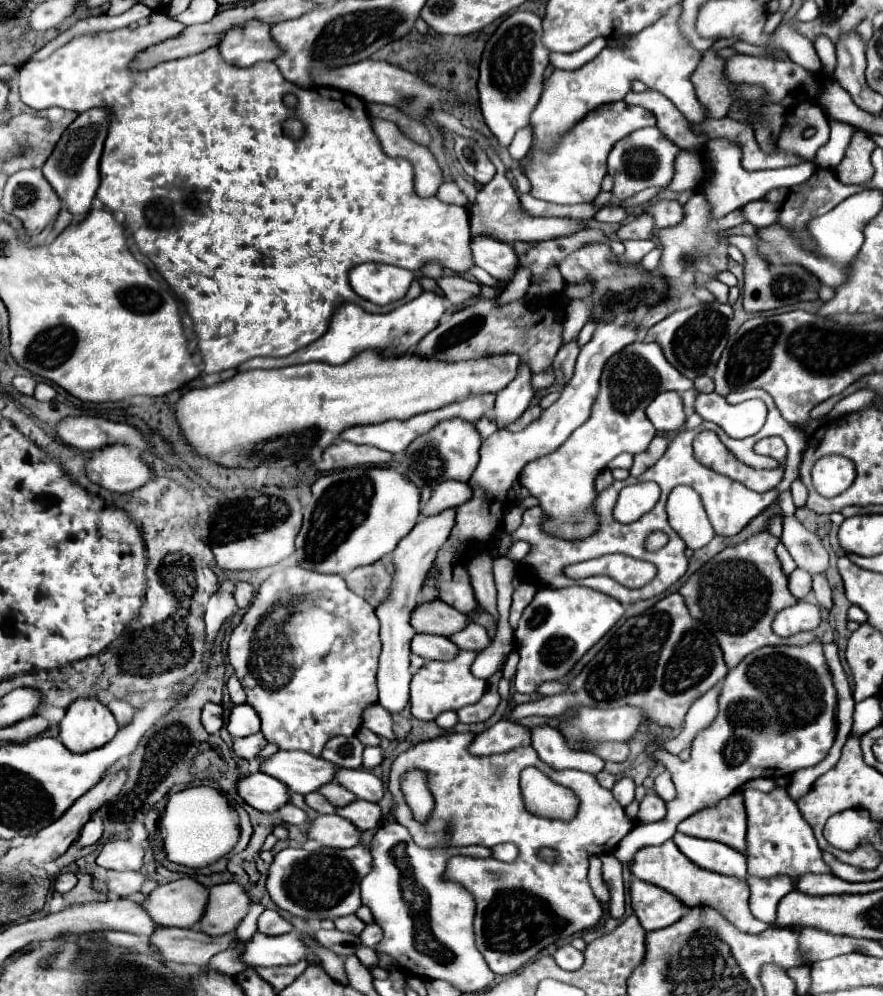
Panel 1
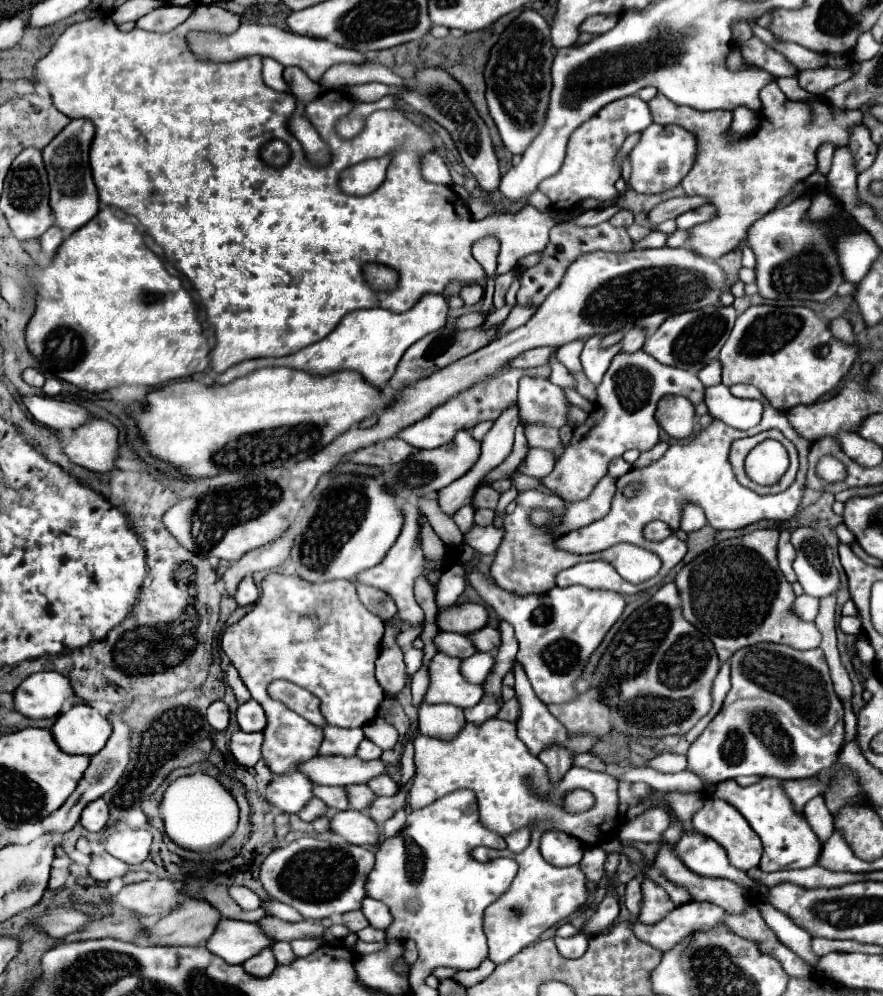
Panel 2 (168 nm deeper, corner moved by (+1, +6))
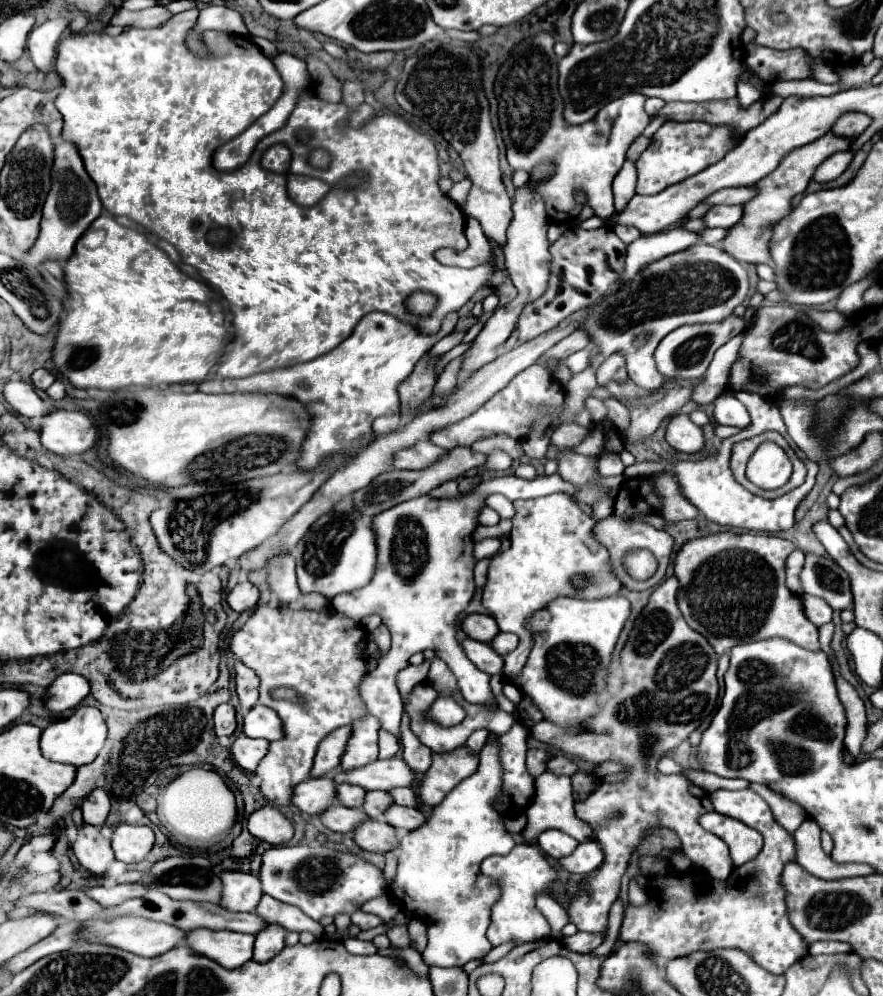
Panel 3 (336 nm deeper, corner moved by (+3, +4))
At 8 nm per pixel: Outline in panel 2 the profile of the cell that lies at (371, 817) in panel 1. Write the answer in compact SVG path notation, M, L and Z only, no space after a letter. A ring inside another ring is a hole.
M402 790L400 794L390 796L390 798L384 798L384 796L376 798L374 804L372 804L372 808L368 810L368 814L370 814L370 816L372 816L380 826L382 826L388 818L394 816L394 812L398 812L398 810L406 810L406 808L408 808L406 792Z

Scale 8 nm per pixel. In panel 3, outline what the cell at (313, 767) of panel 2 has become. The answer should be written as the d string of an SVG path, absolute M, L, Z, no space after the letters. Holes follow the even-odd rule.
M388 758L370 762L354 770L338 768L332 774L332 778L338 784L356 784L370 792L370 790L390 790L396 786L410 786L414 780L414 772L408 768L404 760Z

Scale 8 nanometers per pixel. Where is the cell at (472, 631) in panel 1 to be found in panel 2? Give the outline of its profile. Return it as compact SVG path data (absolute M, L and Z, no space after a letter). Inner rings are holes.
M482 628L478 634L470 634L470 640L474 640L474 646L482 652L492 652L500 646L500 630L498 628Z

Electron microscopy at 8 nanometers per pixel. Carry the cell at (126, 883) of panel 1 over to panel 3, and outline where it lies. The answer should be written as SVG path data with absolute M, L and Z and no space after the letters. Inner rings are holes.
M84 824L78 830L76 840L72 842L74 854L78 862L92 874L102 876L106 874L108 866L114 862L114 852L110 848L110 840L100 834L100 828Z

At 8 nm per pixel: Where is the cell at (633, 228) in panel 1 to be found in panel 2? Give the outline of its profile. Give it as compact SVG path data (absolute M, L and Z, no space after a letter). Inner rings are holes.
M682 196L682 198L672 198L672 200L666 200L662 202L660 206L656 206L652 212L650 212L650 220L654 224L660 224L664 220L676 220L682 212L688 212L692 208L698 208L706 204L706 200L702 196Z

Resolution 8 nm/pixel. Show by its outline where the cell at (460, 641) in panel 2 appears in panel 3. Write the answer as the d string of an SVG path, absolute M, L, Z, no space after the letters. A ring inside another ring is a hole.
M466 638L464 642L460 642L460 646L462 646L464 654L466 654L482 672L486 672L486 674L490 674L490 676L502 674L504 660L502 660L502 656L498 656L488 644Z

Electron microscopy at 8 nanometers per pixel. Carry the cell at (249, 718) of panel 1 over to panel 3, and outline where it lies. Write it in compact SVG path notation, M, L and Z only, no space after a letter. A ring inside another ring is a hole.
M256 704L246 712L242 730L250 738L264 738L268 742L282 738L282 722L278 714L272 708L262 704Z

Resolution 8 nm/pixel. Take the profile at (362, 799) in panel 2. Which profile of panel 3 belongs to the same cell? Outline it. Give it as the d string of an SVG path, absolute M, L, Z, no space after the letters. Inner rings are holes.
M366 792L362 810L364 810L370 818L380 818L382 812L384 812L390 804L392 804L392 798L390 798L388 792Z

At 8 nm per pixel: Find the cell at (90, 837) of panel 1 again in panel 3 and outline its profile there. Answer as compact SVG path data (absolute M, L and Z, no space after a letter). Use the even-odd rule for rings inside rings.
M96 788L82 804L82 814L84 814L84 822L92 824L92 826L102 826L108 818L110 812L110 800L106 790Z

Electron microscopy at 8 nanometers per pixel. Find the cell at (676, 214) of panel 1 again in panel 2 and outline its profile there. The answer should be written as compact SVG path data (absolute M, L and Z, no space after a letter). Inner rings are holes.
M706 204L706 206L700 206L696 210L690 210L682 216L678 216L676 224L678 224L680 230L690 230L690 228L694 228L698 224L704 224L704 222L710 222L714 218L716 218L716 208L712 204Z

